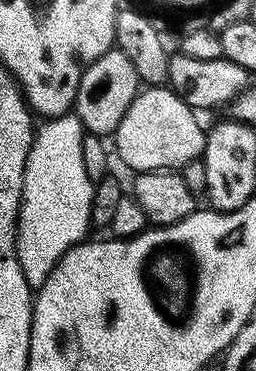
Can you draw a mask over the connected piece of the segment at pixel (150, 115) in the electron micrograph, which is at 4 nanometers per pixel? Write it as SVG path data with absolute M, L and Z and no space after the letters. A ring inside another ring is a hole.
M146 86L138 90L135 101L131 101L115 132L116 158L118 155L133 173L181 169L186 163L196 160L205 150L207 131L201 128L196 117L194 108L179 98L172 86Z

